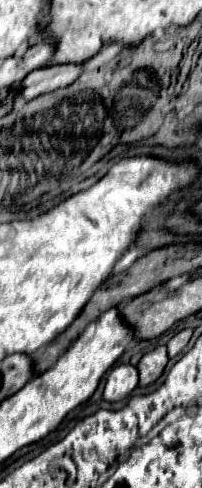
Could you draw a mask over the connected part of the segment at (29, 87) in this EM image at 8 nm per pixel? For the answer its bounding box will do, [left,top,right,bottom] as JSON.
[18,64,86,102]

